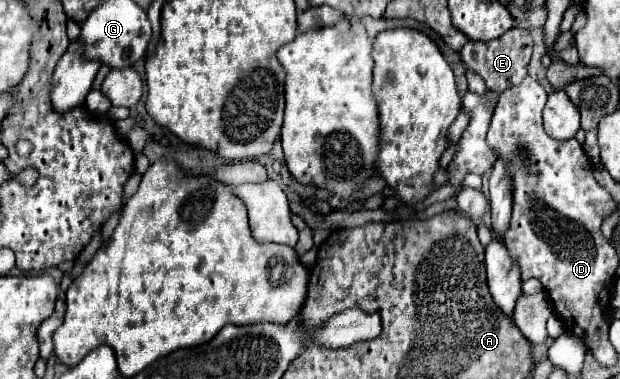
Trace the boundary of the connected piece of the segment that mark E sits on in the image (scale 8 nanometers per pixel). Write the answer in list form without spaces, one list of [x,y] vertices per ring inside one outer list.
[[[512,28],[504,36],[490,40],[490,42],[474,42],[474,44],[466,42],[466,46],[460,50],[460,54],[462,54],[464,64],[468,68],[472,68],[474,72],[478,72],[490,90],[500,94],[502,90],[516,86],[526,76],[526,66],[532,56],[532,36],[528,30]]]

